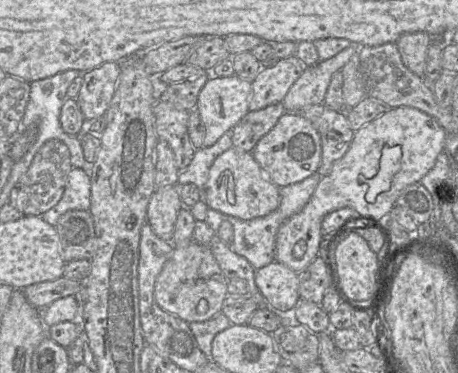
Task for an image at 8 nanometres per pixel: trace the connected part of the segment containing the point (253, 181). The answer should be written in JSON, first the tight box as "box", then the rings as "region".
{"box":[203,147,279,220],"region":[[[231,147],[211,165],[203,200],[210,209],[241,220],[250,220],[266,216],[278,208],[279,188],[266,177],[251,152]]]}

